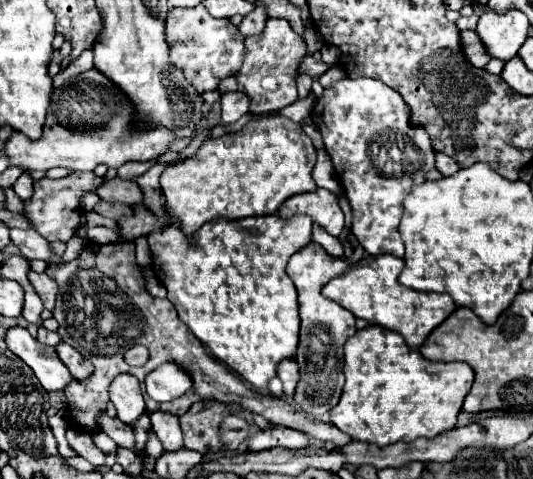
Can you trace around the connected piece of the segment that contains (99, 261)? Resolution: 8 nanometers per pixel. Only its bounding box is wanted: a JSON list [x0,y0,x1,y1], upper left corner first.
[46,241,350,447]

